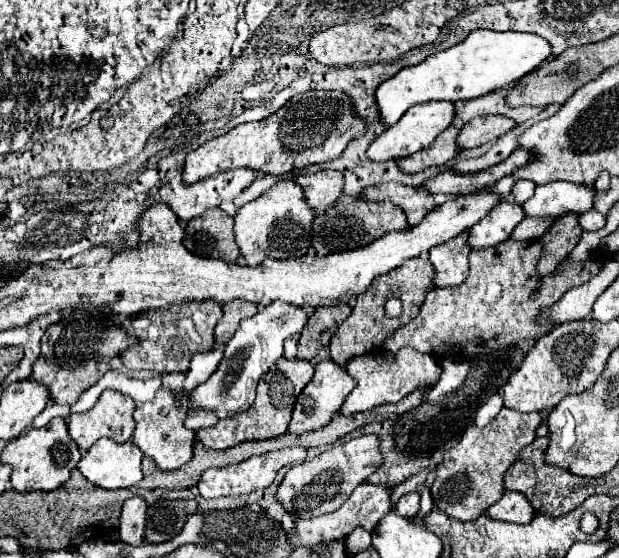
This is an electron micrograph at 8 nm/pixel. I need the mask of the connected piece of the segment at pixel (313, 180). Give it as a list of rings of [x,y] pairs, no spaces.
[[[322,170],[316,174],[300,174],[294,178],[306,192],[306,202],[312,208],[332,206],[344,194],[344,176],[338,170]]]

